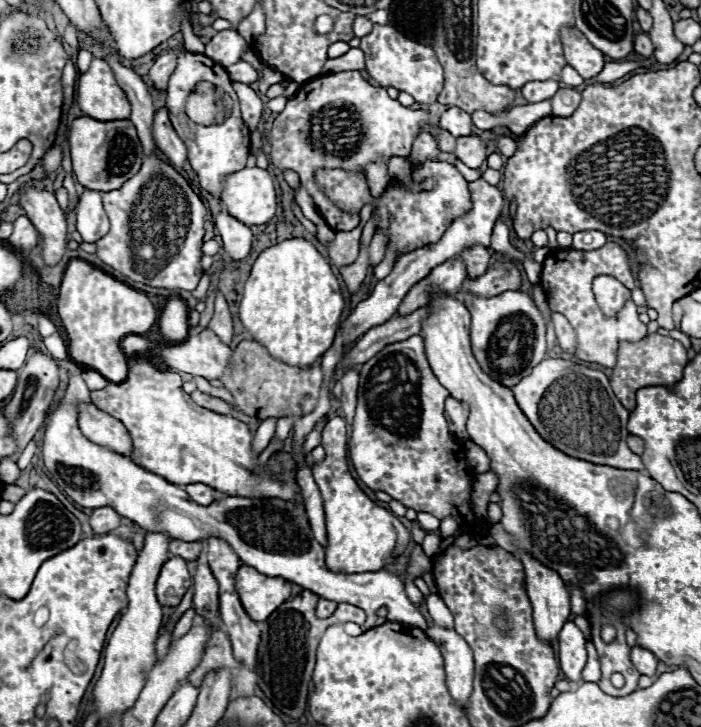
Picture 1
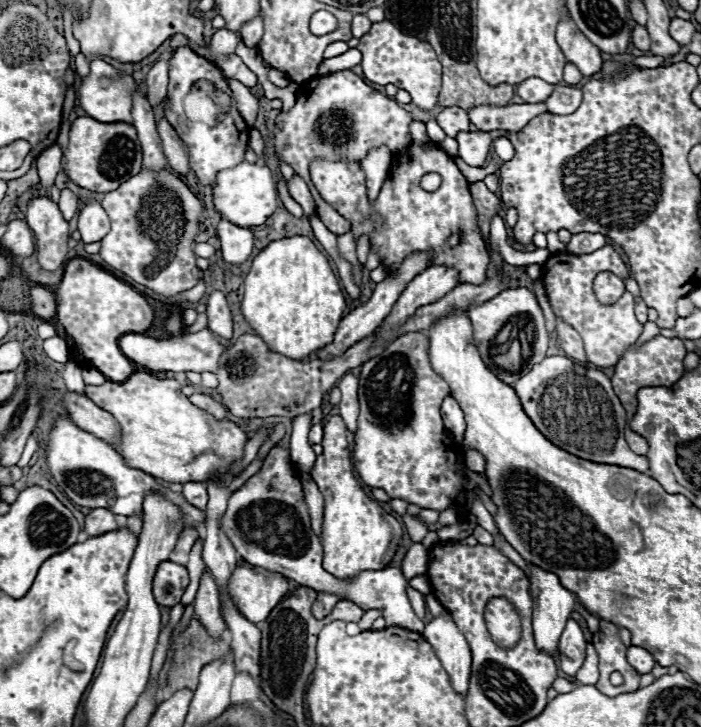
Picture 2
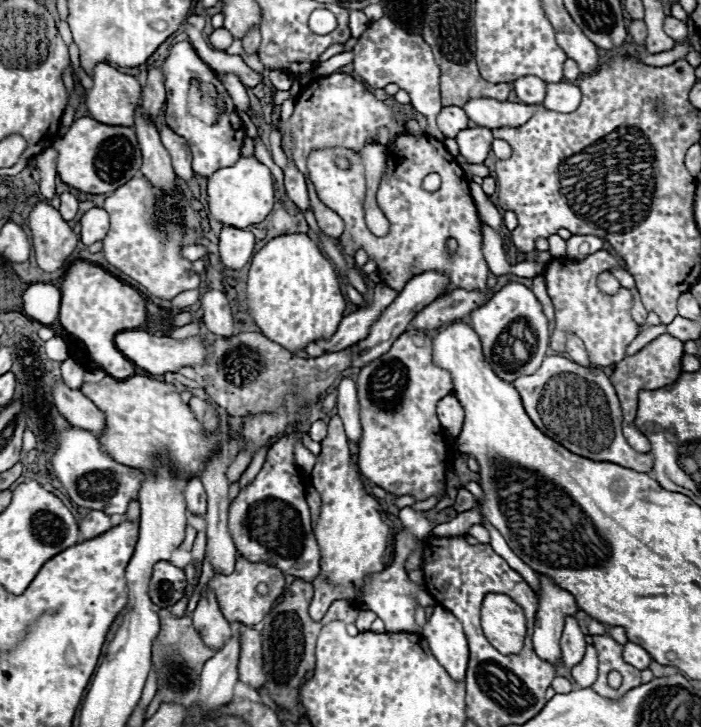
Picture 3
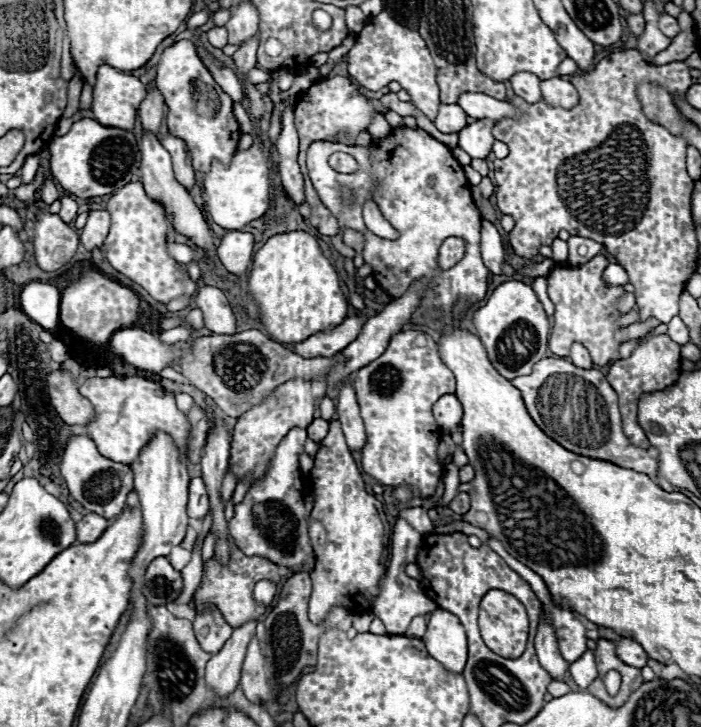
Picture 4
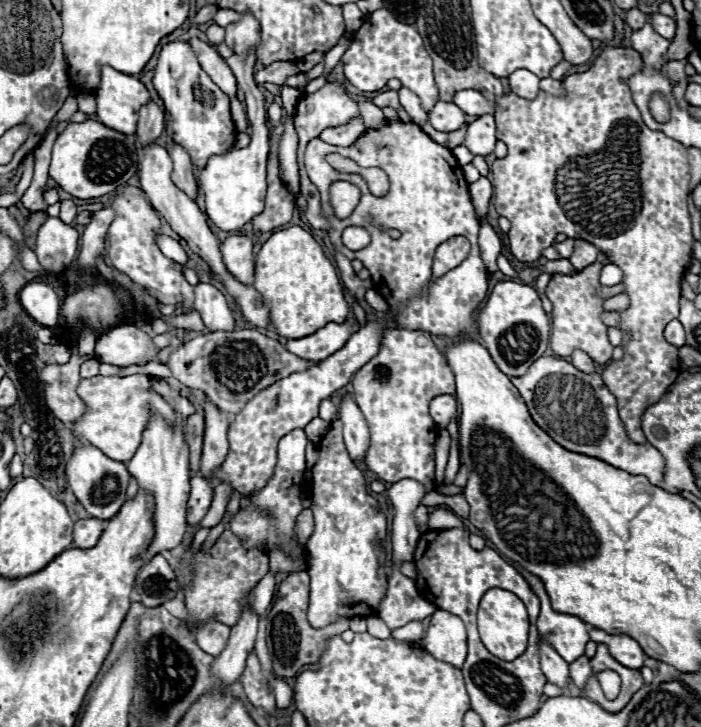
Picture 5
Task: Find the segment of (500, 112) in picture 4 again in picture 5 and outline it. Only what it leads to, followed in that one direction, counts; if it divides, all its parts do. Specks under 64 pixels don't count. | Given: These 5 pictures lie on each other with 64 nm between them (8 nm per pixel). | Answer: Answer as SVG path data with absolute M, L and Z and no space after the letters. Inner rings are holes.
M460 90L454 94L452 102L458 104L458 108L462 108L462 112L466 112L470 116L482 116L482 114L494 112L490 102L484 100L484 96L478 90Z

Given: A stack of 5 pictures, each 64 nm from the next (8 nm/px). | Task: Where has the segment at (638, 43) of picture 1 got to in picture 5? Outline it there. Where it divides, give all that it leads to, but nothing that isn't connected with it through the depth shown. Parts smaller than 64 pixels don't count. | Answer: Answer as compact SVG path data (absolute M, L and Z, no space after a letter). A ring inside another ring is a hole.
M632 8L632 10L626 12L626 22L632 30L640 30L646 24L646 14L640 12L638 8Z

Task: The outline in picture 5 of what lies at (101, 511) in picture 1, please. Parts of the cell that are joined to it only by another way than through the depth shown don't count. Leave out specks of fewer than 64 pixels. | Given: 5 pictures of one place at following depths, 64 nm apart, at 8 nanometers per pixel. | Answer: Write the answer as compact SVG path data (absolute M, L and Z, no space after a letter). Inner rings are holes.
M86 518L86 520L78 520L74 524L74 532L72 532L72 544L70 546L76 546L76 548L92 548L102 530L106 528L106 522L104 520L98 520L98 518Z

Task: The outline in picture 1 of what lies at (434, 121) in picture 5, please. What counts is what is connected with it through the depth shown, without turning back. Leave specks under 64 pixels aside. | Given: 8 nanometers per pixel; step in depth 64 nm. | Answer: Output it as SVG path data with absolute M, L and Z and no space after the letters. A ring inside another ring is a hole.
M448 108L442 116L438 126L442 130L448 130L452 136L470 136L472 134L472 118L468 112L462 112L460 108Z

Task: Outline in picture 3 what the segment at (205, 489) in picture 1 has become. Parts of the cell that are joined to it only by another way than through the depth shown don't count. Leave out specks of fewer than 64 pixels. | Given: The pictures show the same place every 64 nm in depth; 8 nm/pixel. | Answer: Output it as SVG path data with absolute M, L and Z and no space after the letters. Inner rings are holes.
M192 478L186 484L186 506L188 506L188 512L194 516L206 514L206 492L200 478Z

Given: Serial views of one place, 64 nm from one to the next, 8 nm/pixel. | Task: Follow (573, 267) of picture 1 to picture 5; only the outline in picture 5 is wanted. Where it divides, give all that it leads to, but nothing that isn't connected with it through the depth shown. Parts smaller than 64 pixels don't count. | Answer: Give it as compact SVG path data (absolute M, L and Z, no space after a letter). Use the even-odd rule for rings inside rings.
M594 262L590 264L588 268L584 268L582 272L578 272L576 276L564 276L564 274L554 274L550 284L546 286L546 296L548 300L552 302L552 336L550 336L550 348L554 350L554 354L558 356L570 356L574 350L582 348L582 352L586 352L594 362L598 364L606 364L610 362L612 358L612 344L608 342L608 326L602 324L600 320L600 314L604 312L602 310L602 298L596 298L594 296L594 288L600 284L598 282L598 276L600 276L600 270L602 270L602 264Z

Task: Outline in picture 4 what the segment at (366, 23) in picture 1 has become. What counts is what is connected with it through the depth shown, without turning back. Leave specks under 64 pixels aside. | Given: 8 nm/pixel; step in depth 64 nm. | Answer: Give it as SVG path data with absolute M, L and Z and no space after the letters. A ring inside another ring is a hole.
M348 6L346 8L346 24L348 24L350 34L358 34L364 28L366 22L368 22L368 18L362 14L362 10L358 6Z

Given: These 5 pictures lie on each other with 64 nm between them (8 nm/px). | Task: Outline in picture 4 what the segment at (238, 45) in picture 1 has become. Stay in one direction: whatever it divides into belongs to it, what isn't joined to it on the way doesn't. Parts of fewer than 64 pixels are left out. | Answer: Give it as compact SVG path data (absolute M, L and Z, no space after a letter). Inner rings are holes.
M212 28L208 30L208 42L214 46L214 48L224 48L228 44L228 32L226 28Z

